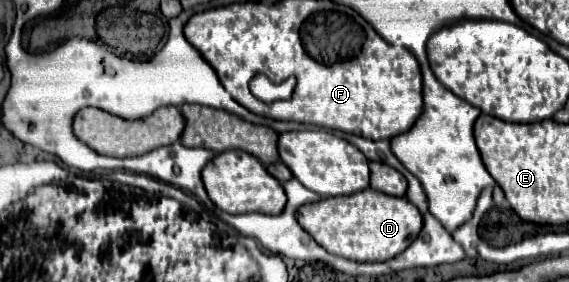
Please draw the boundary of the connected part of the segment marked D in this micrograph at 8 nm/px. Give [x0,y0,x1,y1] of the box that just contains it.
[296,189,422,263]

